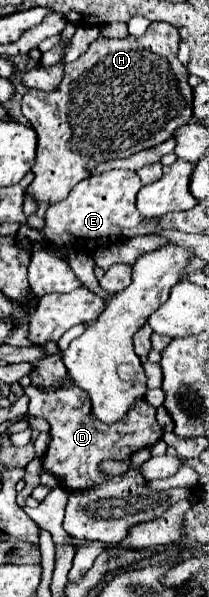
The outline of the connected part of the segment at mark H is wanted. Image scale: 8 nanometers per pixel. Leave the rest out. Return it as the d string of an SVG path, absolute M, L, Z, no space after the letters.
M151 22L151 26L147 28L147 32L139 38L135 36L129 36L125 40L115 40L115 38L97 38L89 50L79 56L75 62L67 62L63 64L65 68L65 76L59 84L59 88L55 92L43 92L39 88L31 88L25 96L23 96L23 114L25 118L29 120L29 124L33 126L33 130L37 132L39 136L39 146L37 146L37 158L35 158L35 166L33 166L33 172L35 172L35 180L31 182L31 186L27 188L27 196L31 196L37 204L45 202L45 204L57 204L59 200L65 200L71 192L71 188L81 182L83 178L89 178L91 176L91 170L99 164L99 162L105 162L105 160L117 160L117 158L127 158L127 156L133 156L135 152L141 152L141 150L147 150L147 148L153 148L161 142L165 142L167 138L173 136L175 128L181 128L183 124L187 124L191 118L193 118L193 90L189 88L187 84L187 68L179 62L177 58L177 50L179 50L179 32L175 26L167 24L167 22Z

